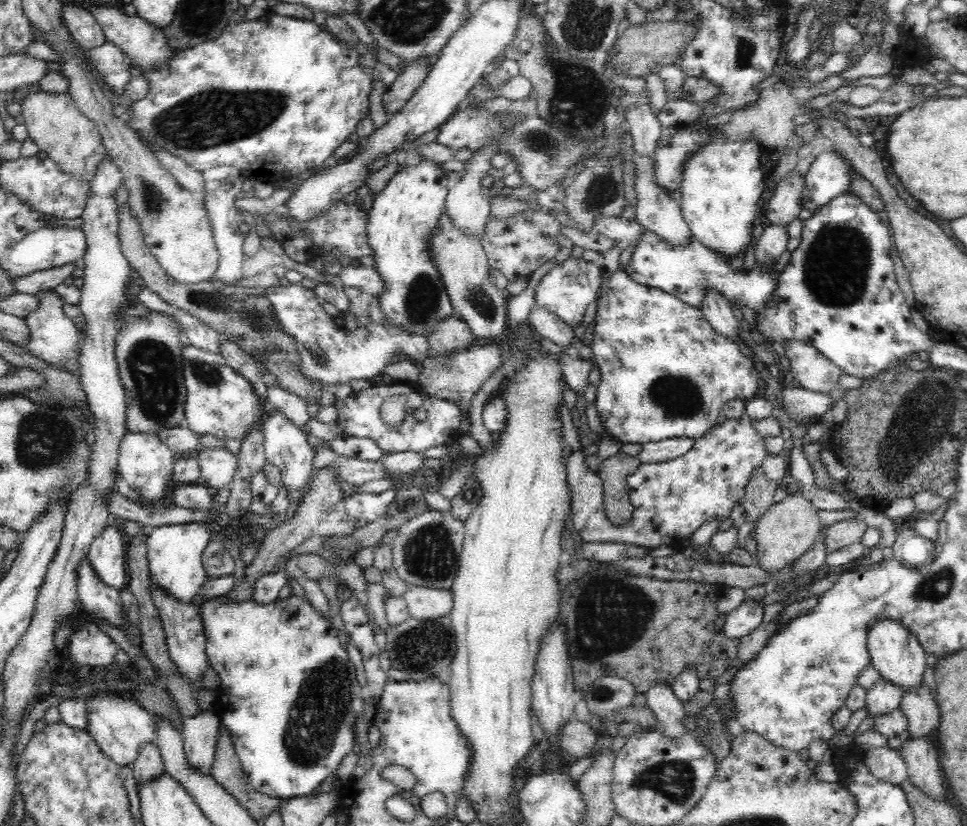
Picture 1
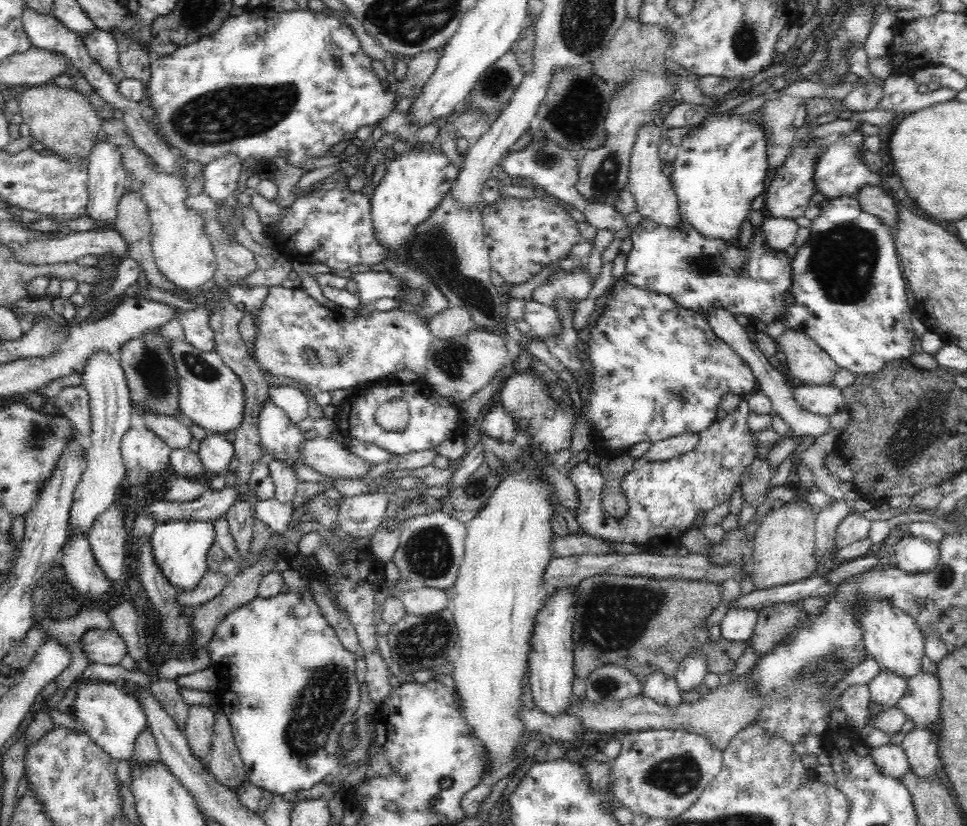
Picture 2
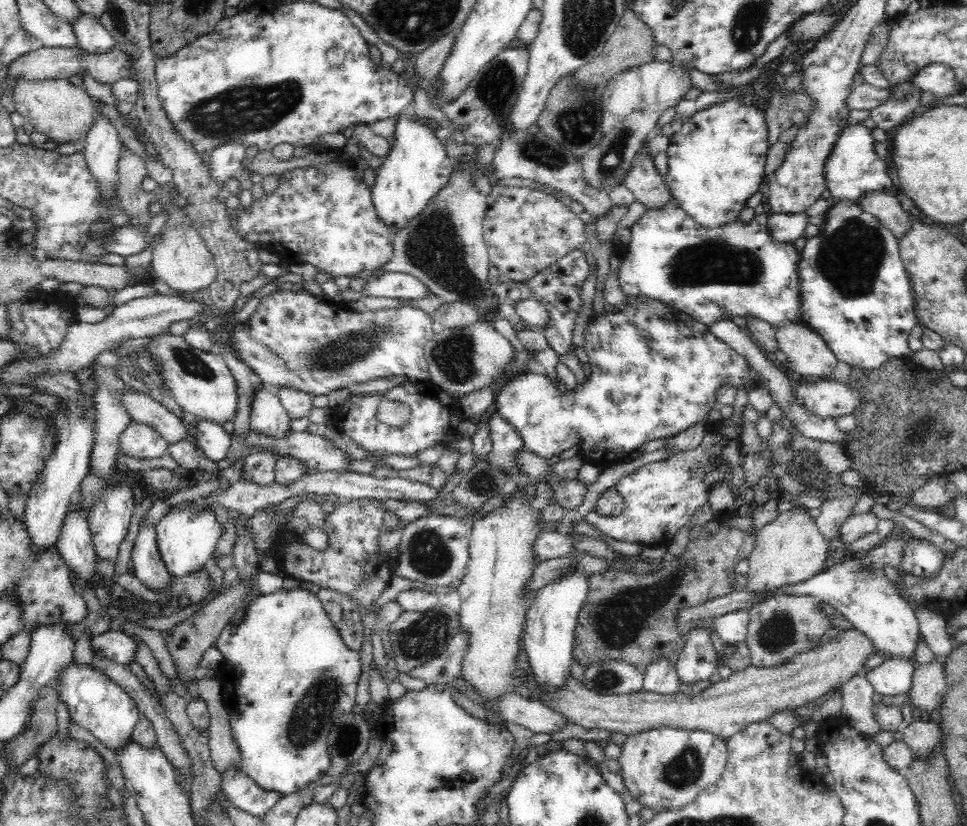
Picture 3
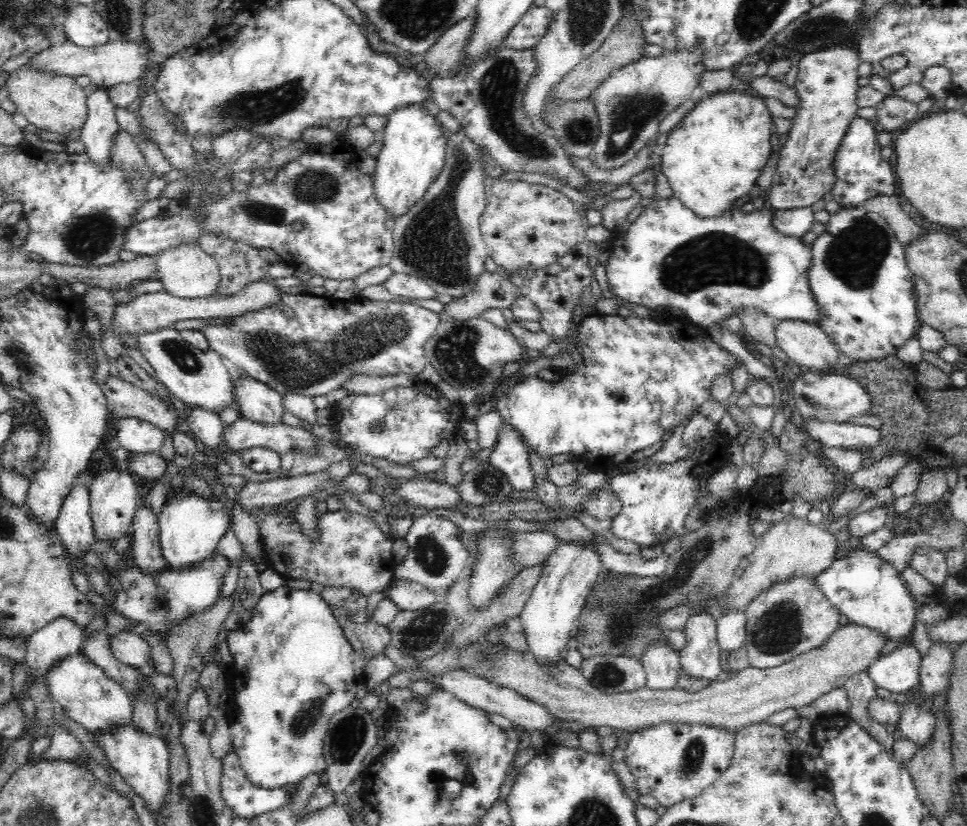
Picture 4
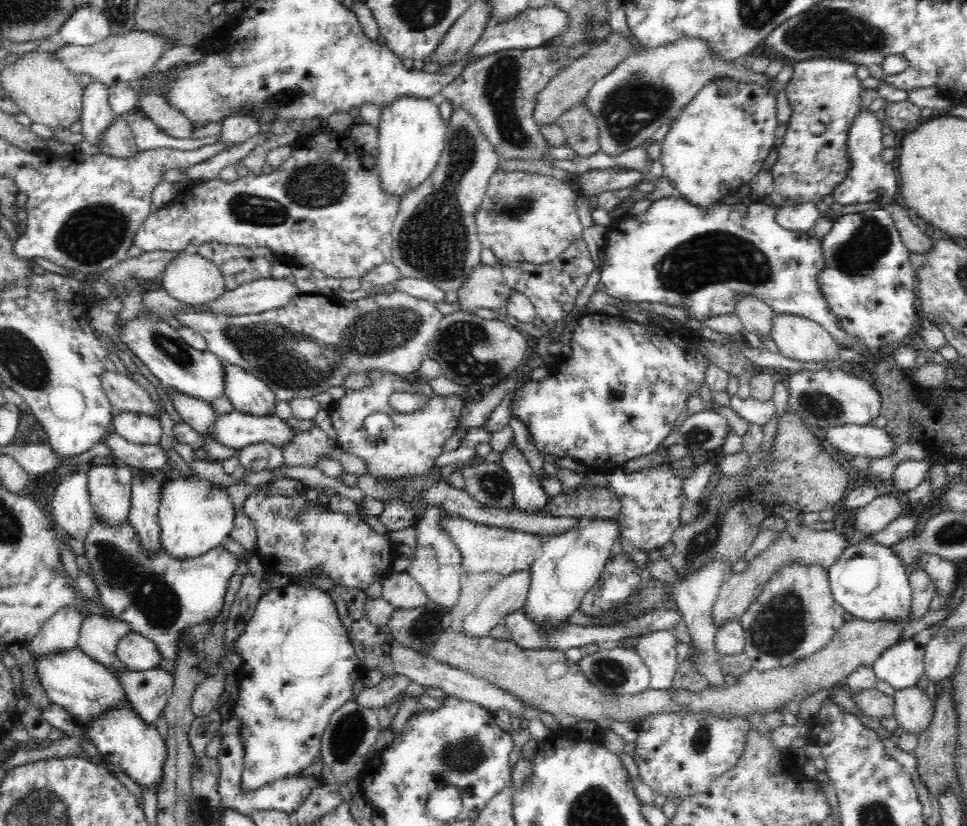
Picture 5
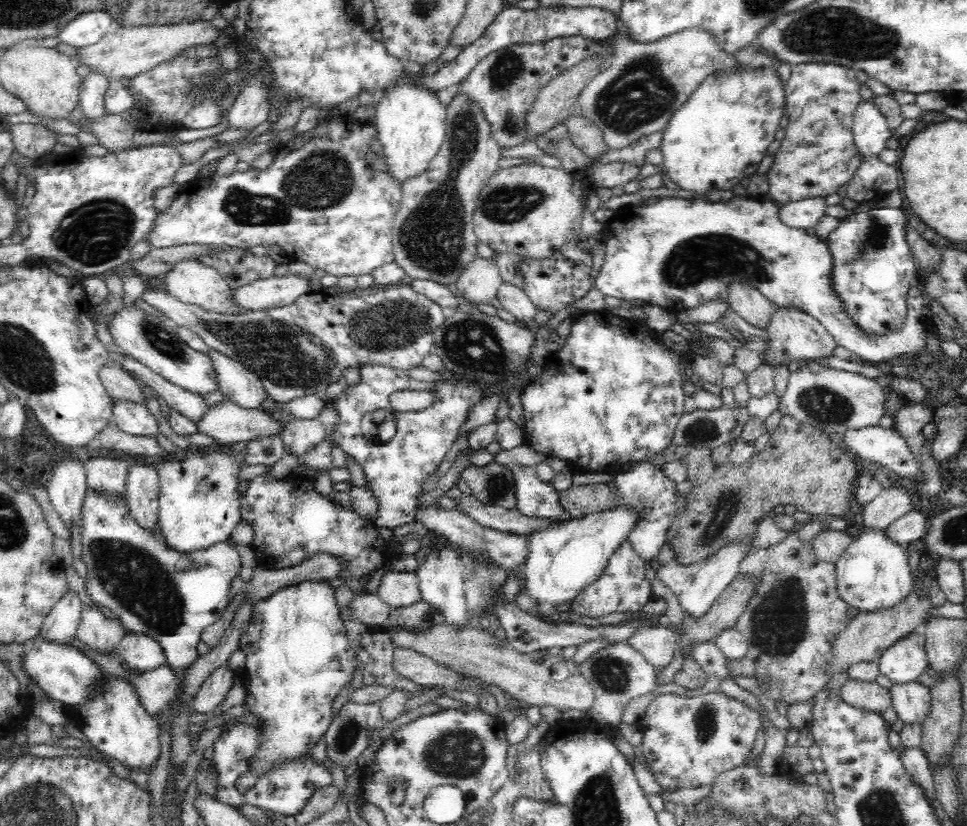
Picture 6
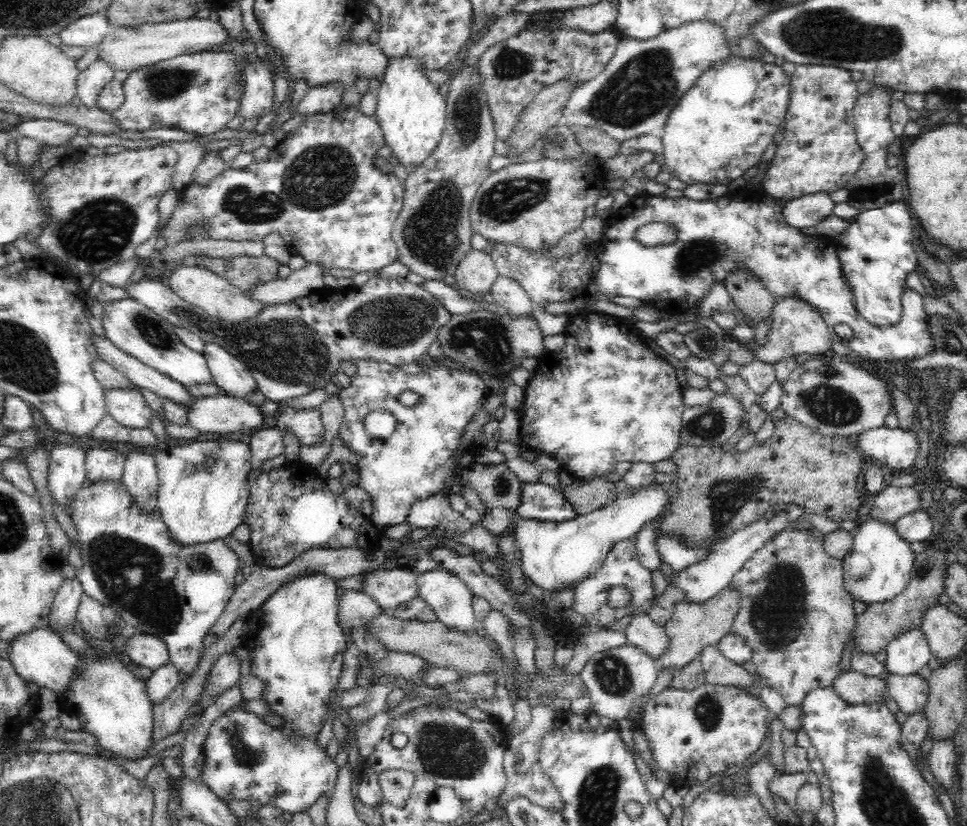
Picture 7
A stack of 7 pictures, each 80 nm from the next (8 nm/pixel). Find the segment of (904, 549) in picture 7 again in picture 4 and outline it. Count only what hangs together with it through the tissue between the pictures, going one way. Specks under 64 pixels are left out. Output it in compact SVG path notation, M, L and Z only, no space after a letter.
M866 550L850 552L842 560L836 559L828 570L823 570L814 580L822 595L850 619L852 624L880 631L886 642L894 641L899 646L910 645L915 626L915 604L908 596L896 569L876 553Z

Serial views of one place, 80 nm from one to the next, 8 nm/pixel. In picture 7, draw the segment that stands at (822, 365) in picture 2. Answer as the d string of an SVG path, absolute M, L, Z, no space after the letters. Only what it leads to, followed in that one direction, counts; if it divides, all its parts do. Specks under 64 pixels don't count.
M784 297L775 301L766 344L756 346L756 355L761 362L776 364L783 359L796 357L800 360L806 355L824 355L831 352L833 341L830 330L813 305L800 297Z

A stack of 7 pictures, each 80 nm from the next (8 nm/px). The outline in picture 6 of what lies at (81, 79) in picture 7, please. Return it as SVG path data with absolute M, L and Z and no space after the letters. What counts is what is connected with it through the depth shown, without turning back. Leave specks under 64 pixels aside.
M92 71L81 82L79 90L79 103L86 123L97 121L108 115L105 109L104 97L108 90L109 82L104 75Z

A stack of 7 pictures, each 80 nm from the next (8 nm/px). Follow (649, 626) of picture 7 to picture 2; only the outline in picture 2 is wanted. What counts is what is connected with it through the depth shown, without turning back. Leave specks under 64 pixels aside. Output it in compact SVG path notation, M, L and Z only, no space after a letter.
M660 671L653 672L646 679L641 687L641 694L662 704L662 707L676 708L683 702L680 689L676 686L676 679Z

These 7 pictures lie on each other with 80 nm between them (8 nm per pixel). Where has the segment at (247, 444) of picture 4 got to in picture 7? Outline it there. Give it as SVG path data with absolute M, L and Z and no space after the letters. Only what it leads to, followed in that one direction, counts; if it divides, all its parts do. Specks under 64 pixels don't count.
M224 394L196 399L188 423L204 435L254 434L264 428L266 416L252 403Z

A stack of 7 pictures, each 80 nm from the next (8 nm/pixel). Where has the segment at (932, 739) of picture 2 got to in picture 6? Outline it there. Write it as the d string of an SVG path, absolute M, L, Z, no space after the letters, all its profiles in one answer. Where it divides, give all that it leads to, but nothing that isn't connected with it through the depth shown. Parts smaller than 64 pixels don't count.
M918 681L894 683L889 693L898 719L905 725L922 726L931 707L931 692L928 687Z

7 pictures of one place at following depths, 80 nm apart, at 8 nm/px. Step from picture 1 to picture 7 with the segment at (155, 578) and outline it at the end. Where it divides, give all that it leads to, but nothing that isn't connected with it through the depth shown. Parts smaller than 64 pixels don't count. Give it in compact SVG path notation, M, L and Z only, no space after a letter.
M216 438L206 442L190 442L186 446L170 446L156 452L155 465L159 479L157 491L157 508L169 535L179 545L206 544L231 536L231 532L244 523L245 506L249 500L247 476L250 472L242 472L246 462L251 462L250 448L242 442Z

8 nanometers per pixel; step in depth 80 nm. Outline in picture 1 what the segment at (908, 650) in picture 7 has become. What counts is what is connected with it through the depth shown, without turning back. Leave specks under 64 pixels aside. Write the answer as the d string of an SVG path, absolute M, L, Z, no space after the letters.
M881 678L867 690L864 707L867 715L875 720L876 717L898 709L902 699L902 689Z

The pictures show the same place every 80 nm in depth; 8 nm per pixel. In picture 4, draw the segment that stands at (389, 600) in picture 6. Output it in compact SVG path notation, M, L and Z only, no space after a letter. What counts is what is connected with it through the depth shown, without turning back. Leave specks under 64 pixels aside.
M398 578L392 580L392 584L388 586L384 594L400 611L423 609L437 601L436 594L426 587Z

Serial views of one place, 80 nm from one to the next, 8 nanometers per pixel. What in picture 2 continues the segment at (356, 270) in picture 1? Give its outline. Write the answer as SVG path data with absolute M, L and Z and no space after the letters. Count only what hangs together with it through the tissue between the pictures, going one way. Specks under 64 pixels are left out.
M360 270L350 278L359 290L359 306L364 308L380 298L396 298L404 292L402 279L390 275L388 271Z

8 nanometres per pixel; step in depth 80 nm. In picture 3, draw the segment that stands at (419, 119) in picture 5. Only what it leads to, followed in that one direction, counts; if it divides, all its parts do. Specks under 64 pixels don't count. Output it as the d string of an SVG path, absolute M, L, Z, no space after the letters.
M400 114L396 124L396 144L392 144L390 154L384 158L380 172L370 181L371 199L377 215L388 225L393 233L406 225L426 208L447 181L450 180L452 159L446 154L446 148L434 138L431 126L426 122L420 124L418 120Z

